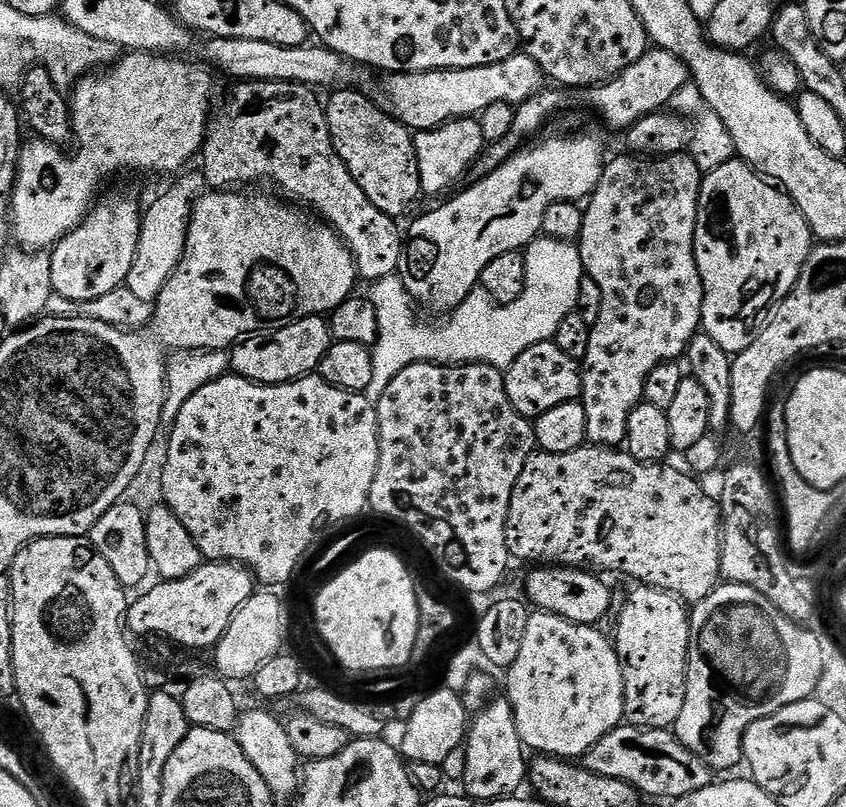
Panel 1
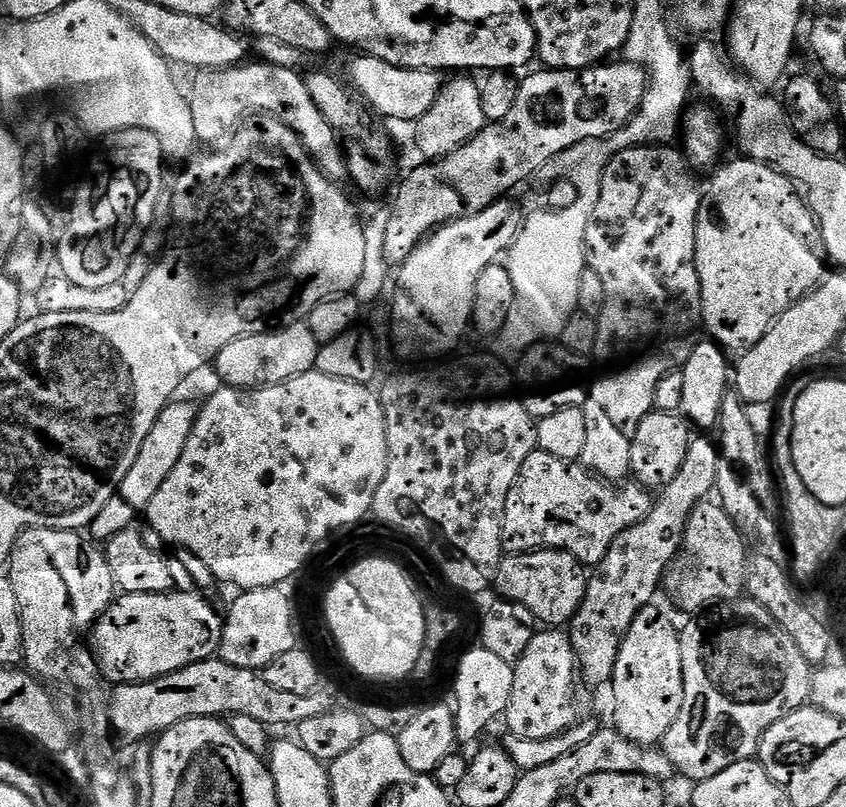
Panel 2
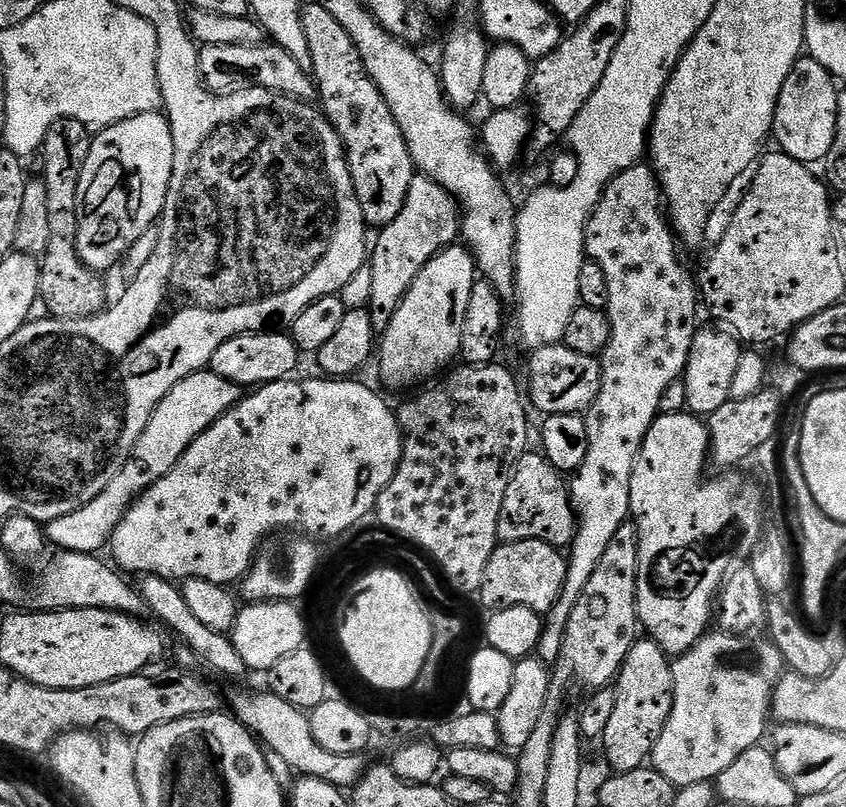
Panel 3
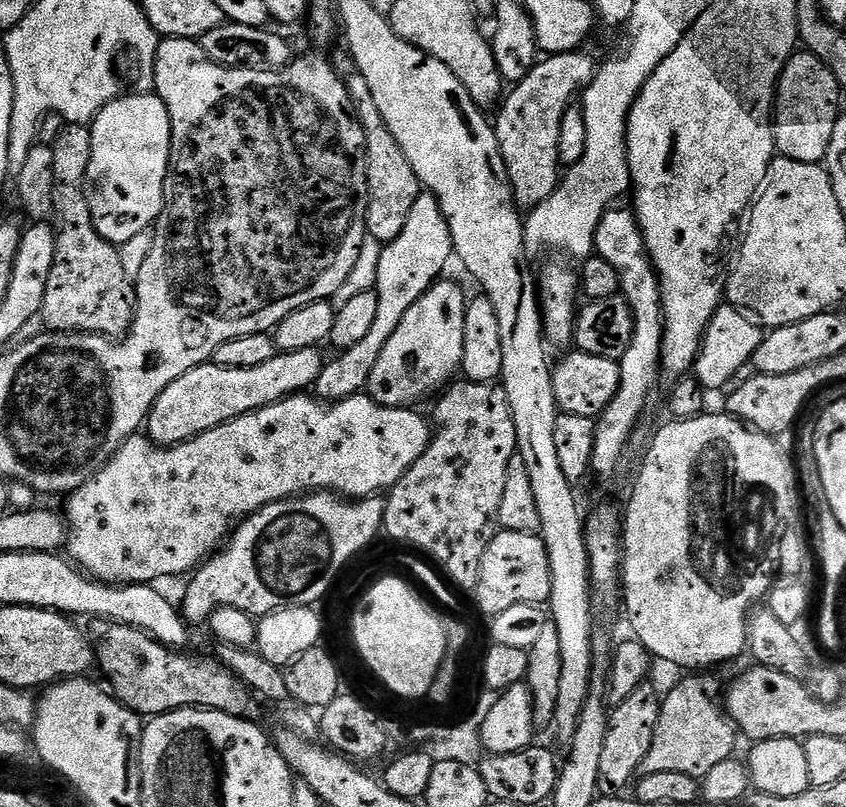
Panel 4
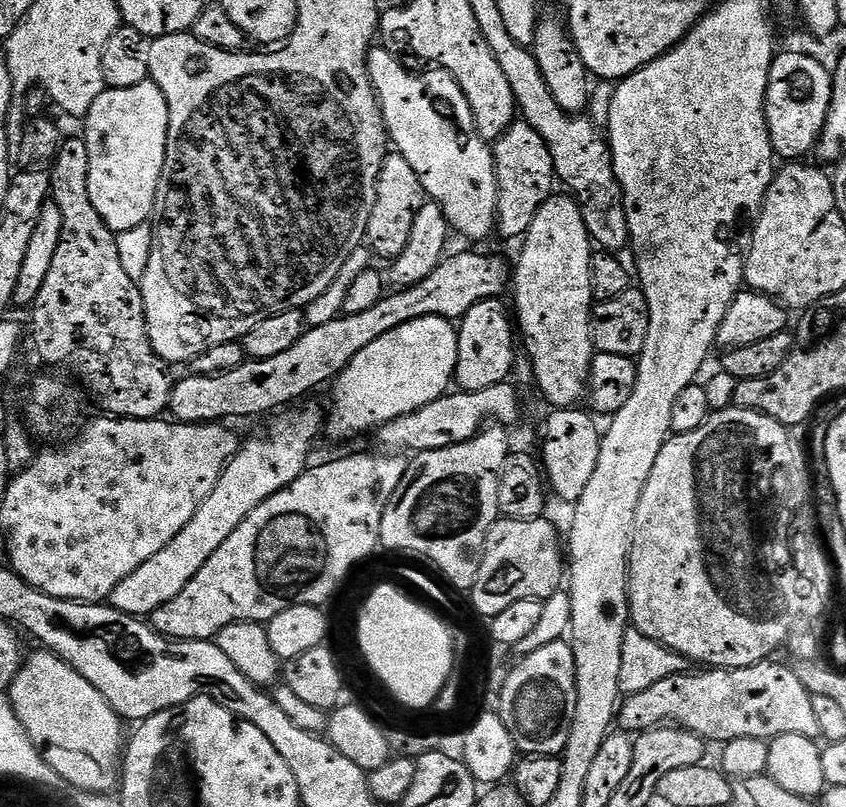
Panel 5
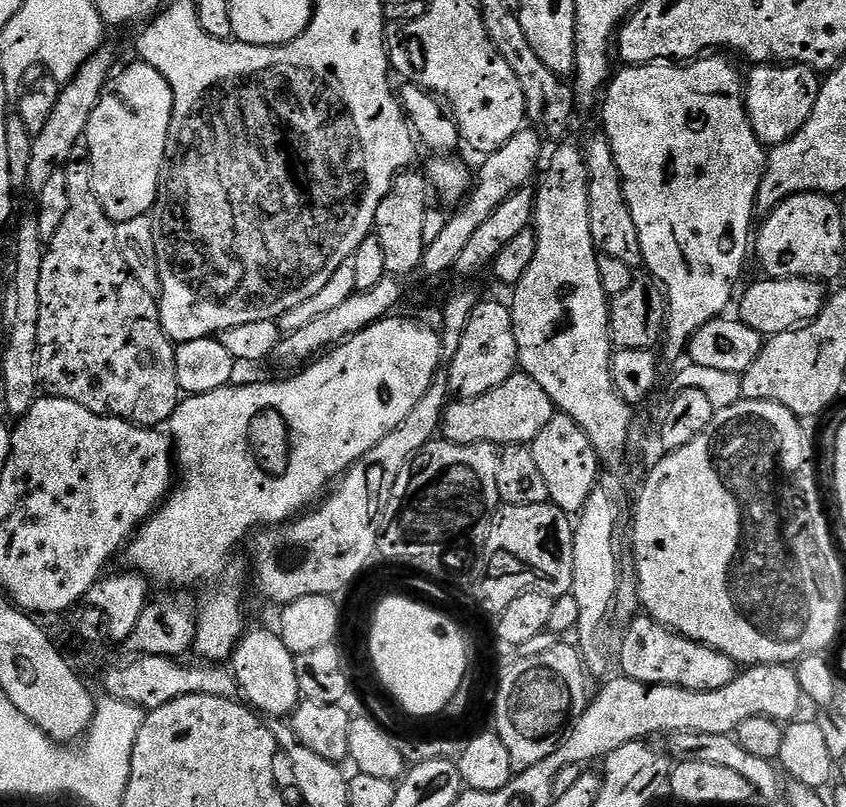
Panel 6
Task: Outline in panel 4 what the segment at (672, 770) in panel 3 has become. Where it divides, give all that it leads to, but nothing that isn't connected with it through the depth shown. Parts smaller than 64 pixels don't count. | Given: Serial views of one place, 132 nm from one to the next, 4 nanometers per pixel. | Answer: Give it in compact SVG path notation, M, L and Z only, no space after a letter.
M688 674L681 684L676 684L668 692L668 697L663 697L660 706L660 717L658 718L658 726L654 730L654 742L650 742L650 754L646 754L646 758L642 758L642 766L640 767L640 776L649 776L650 774L662 774L662 770L678 770L682 774L690 774L697 778L703 778L706 774L710 774L710 769L714 766L718 766L718 762L726 762L733 759L734 753L732 752L736 748L736 736L738 737L738 729L733 724L732 719L728 716L727 711L722 707L721 701L718 699L718 692L716 696L716 684L712 680L703 680L703 675L700 674Z

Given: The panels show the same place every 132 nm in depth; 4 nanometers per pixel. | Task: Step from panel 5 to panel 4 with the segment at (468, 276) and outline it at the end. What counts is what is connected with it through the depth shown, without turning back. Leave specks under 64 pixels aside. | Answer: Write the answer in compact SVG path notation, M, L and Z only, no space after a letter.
M307 348L306 350L294 350L293 352L285 352L278 354L274 358L270 358L270 362L262 362L262 366L246 366L245 368L227 368L215 362L200 364L194 370L190 370L186 374L182 374L182 378L174 378L174 382L170 382L170 386L166 386L166 390L162 390L162 394L158 394L158 398L154 402L154 406L148 412L146 421L146 435L154 444L161 446L171 446L174 444L181 444L187 440L193 440L198 434L202 434L206 430L214 430L218 426L222 426L231 420L237 420L240 416L244 416L247 412L257 412L260 408L270 406L274 402L283 400L285 396L294 396L303 393L305 390L311 389L315 385L318 374L324 369L326 363L325 357L320 357L322 354L320 348Z

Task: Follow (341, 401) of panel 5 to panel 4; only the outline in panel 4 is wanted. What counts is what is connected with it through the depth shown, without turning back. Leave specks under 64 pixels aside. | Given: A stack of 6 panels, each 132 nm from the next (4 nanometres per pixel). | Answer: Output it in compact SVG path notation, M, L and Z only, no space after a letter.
M448 279L437 280L426 295L406 310L402 322L398 322L398 330L394 330L394 334L390 334L390 342L382 346L382 354L378 354L374 370L370 370L366 389L367 395L382 406L416 406L423 396L439 393L453 379L451 376L461 371L466 295Z

